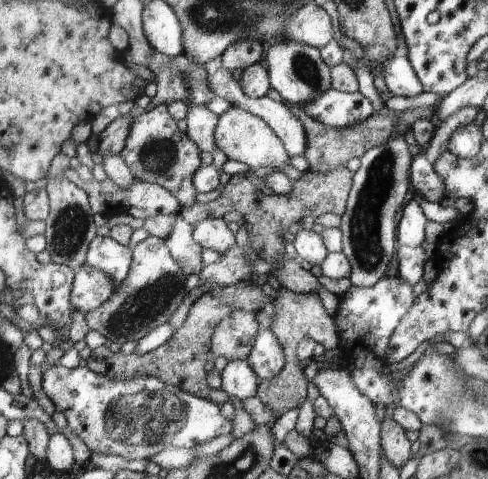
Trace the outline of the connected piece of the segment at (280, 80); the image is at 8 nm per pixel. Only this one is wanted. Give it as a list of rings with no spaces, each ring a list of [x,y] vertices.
[[[286,39],[272,42],[266,46],[262,63],[272,89],[276,89],[287,104],[302,106],[332,87],[332,69],[322,61],[319,48],[310,44]]]

